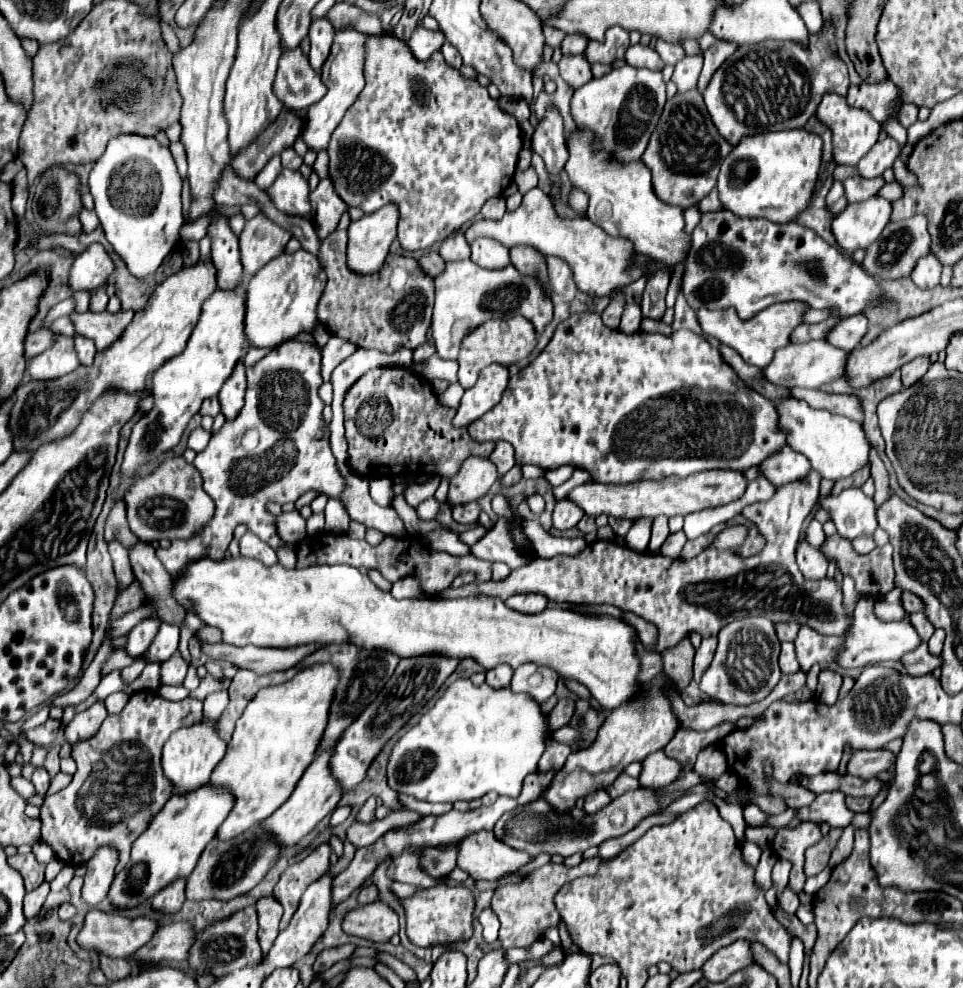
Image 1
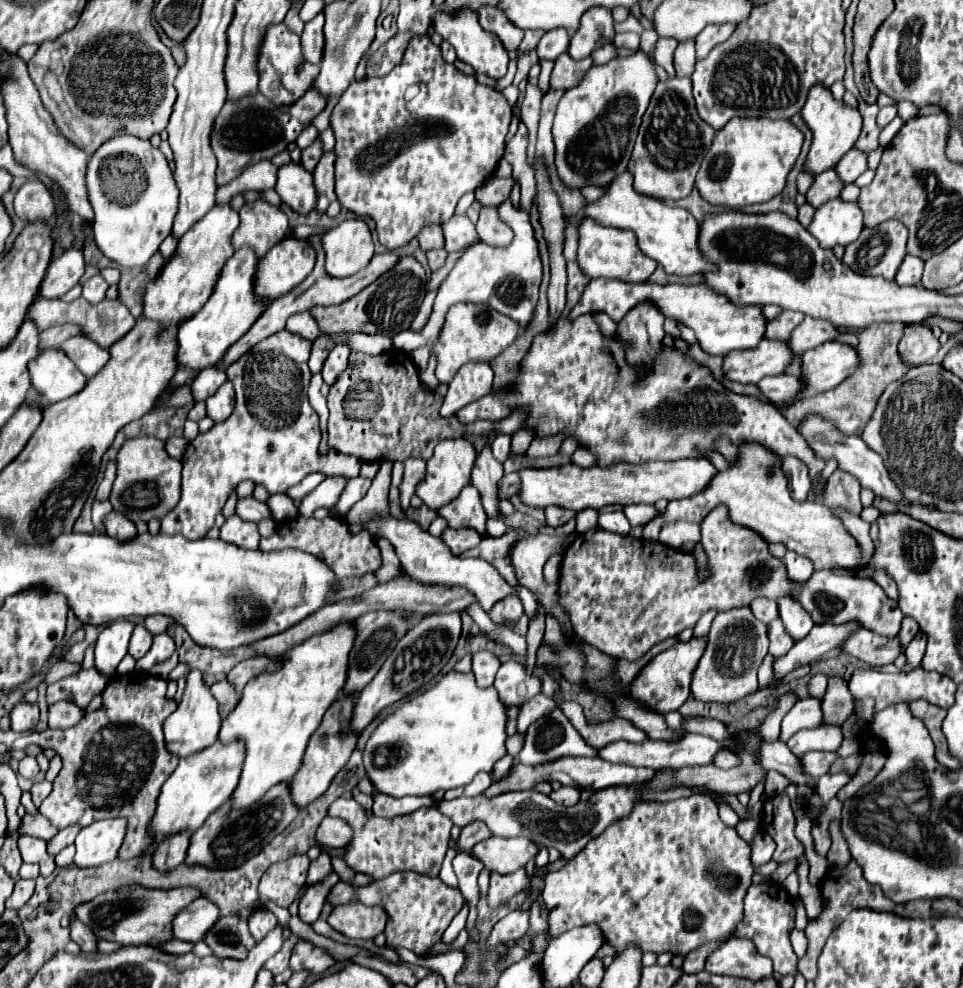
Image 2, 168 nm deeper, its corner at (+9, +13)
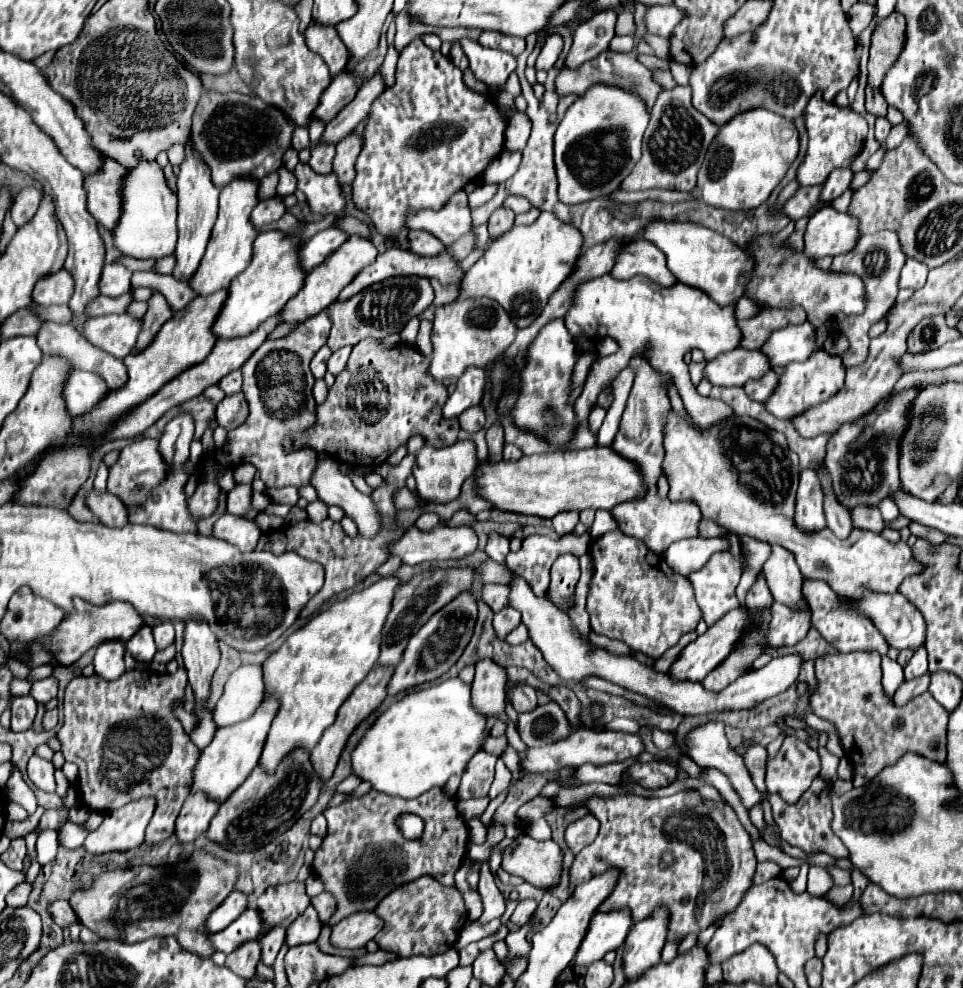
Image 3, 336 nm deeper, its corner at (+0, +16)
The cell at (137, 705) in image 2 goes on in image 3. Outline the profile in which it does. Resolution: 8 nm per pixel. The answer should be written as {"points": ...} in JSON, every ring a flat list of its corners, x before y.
{"points":[[180,666,174,674,152,674,150,670,134,668,124,672,118,680,102,680,100,676,76,676,68,682,64,694,64,726,56,734,62,742,62,754,66,762,74,762,80,768,78,790,84,804,90,810,114,810,142,796,156,796,158,808,146,830,146,842,154,844,174,834,174,822,184,800,192,788,192,772,200,758,200,750,184,732,180,720,174,716,174,704,184,702,184,690,188,684,186,670]]}

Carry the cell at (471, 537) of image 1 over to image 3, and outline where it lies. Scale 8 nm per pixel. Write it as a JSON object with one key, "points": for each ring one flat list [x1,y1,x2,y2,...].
{"points":[[422,514,416,522,414,522,414,526,416,528,420,528,420,530,430,530,432,526,438,526,438,522,440,522,440,518,436,516,436,514]]}

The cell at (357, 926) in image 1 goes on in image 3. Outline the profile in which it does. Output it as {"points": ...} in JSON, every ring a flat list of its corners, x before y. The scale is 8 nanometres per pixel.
{"points":[[356,912,332,928,330,942,336,948,358,950,364,948,382,930,382,926,382,920,374,912]]}

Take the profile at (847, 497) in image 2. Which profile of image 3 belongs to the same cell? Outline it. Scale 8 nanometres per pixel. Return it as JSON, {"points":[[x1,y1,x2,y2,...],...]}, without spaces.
{"points":[[854,508,852,522,858,530,870,530,876,534,882,534,884,530,884,520,878,508]]}

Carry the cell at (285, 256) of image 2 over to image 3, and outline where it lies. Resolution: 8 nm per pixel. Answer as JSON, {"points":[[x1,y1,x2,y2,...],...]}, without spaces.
{"points":[[334,226,318,232,314,238,310,238,306,242,306,248,302,248,302,264,306,264,306,268,314,270,318,264,322,264,322,260,326,256,336,252,346,240,348,240,348,234]]}

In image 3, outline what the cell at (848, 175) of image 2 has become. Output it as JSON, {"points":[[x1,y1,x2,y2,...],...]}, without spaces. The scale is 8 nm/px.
{"points":[[838,168,838,170,830,172,828,180,826,180,826,182,824,182,824,186,822,186,820,202,830,204,834,198,842,196,842,192,846,192,846,190,848,190,850,180,852,180,852,172,850,172,848,168]]}

